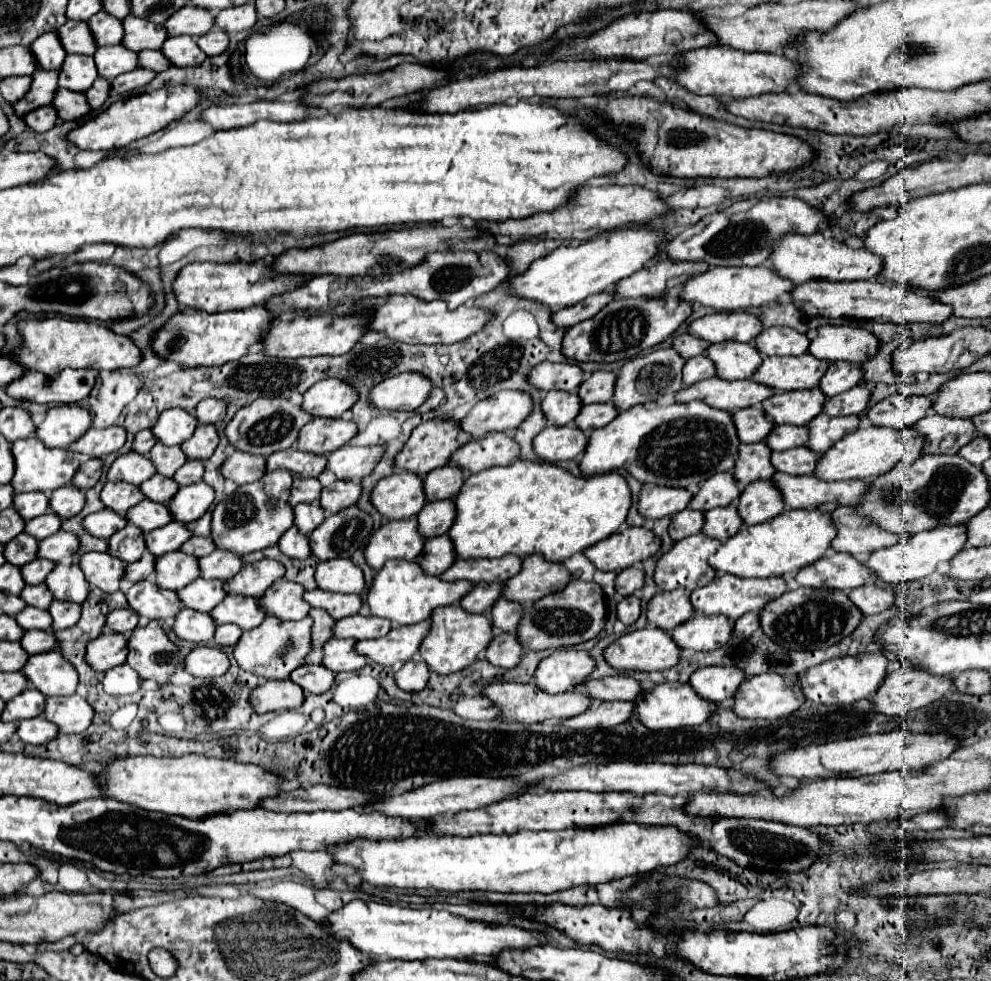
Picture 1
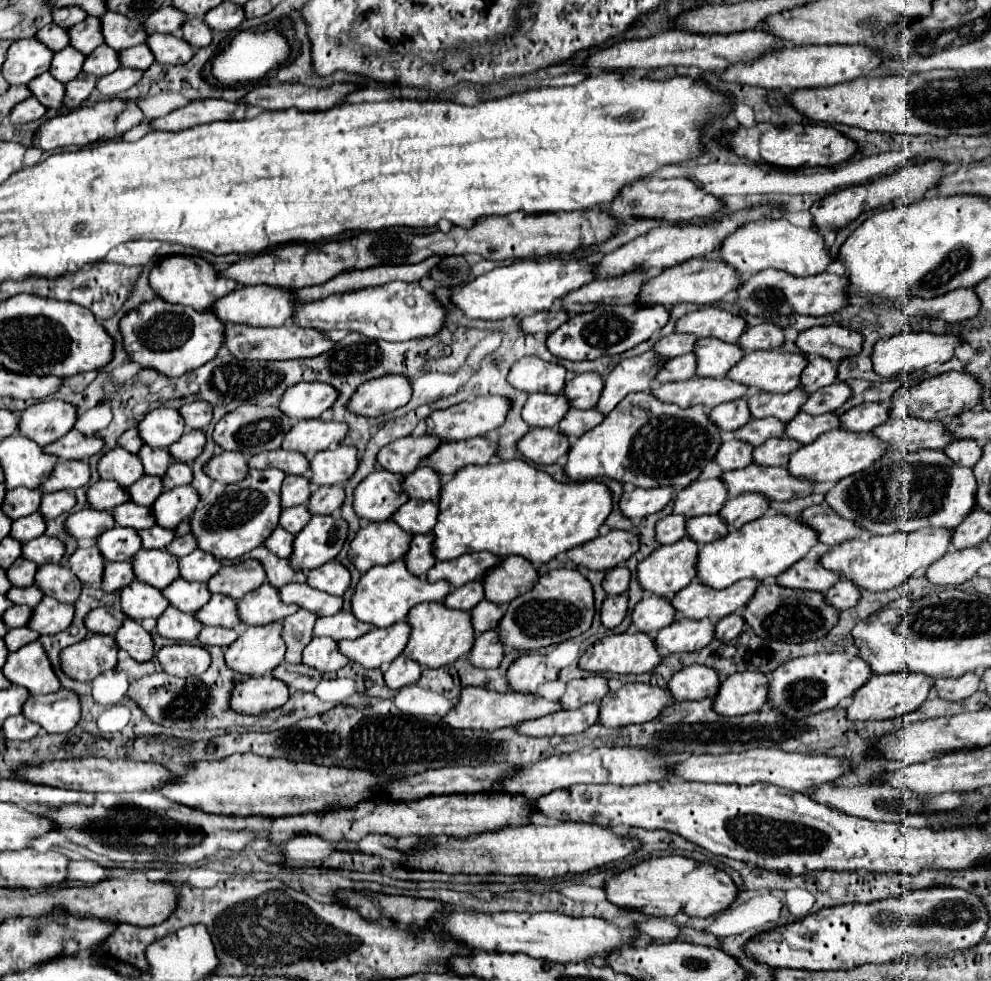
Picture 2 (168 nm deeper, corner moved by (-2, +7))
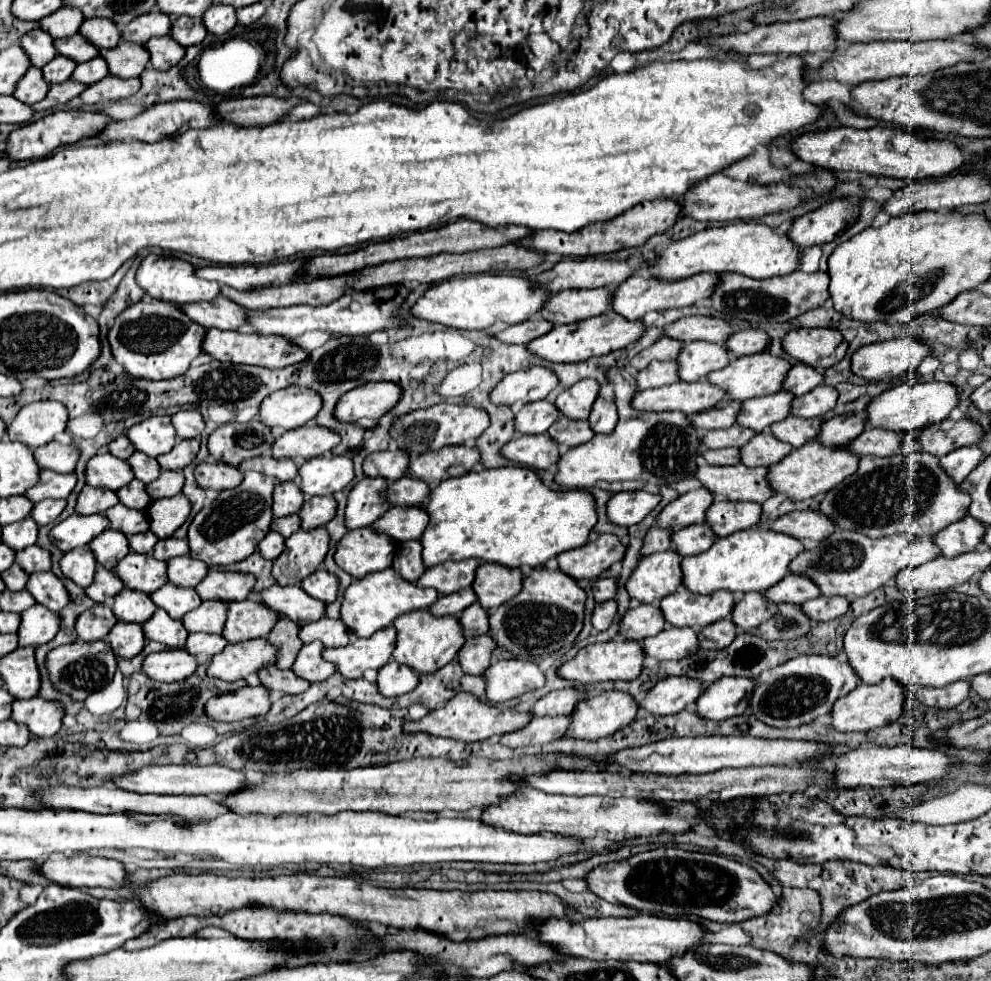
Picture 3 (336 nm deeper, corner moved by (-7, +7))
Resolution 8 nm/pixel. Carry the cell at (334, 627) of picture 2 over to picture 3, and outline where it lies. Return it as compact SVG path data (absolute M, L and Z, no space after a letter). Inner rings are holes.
M321 618L313 624L299 628L299 638L303 644L319 640L325 648L347 646L349 636L351 634L349 634L349 630L345 630L345 626L341 626L341 620L331 620L331 618Z

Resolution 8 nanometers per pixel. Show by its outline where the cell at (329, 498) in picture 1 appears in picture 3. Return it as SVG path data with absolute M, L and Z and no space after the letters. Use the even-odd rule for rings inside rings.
M331 496L329 498L309 498L299 512L301 528L313 530L313 528L325 526L335 516L335 508L337 504Z

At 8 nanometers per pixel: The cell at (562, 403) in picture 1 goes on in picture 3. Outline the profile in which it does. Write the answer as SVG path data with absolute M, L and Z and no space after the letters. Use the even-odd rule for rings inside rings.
M531 402L515 414L515 430L519 434L543 434L557 420L557 416L557 408L551 402Z

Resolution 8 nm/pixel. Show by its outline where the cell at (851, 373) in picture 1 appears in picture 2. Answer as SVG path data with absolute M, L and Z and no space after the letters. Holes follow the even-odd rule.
M812 358L810 364L806 366L804 370L804 376L802 376L802 386L806 388L806 392L816 392L824 386L830 386L834 384L838 378L838 366L826 358Z

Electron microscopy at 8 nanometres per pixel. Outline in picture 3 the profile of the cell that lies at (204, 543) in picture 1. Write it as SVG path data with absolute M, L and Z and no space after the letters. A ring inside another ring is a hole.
M177 538L159 540L157 546L153 548L153 558L157 560L169 560L169 558L183 556L183 554L189 554L189 546L185 540L177 540Z

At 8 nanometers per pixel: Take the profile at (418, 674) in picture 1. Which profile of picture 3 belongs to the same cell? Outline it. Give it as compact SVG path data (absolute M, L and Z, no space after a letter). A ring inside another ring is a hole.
M397 662L385 664L377 674L377 688L387 698L399 698L417 686L419 674L413 674L409 666L397 666Z

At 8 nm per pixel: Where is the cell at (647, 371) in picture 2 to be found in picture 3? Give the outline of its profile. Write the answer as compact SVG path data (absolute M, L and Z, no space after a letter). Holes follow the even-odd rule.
M601 396L595 400L591 416L589 416L589 426L595 434L611 434L617 426L617 406L613 402L605 402Z

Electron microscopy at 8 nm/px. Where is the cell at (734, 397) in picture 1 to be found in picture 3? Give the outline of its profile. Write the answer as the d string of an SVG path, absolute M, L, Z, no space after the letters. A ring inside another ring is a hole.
M673 382L669 386L659 386L653 390L641 390L633 396L631 408L639 412L665 412L679 410L689 414L697 414L709 406L715 406L721 398L725 398L723 390L717 386L709 386L709 382Z

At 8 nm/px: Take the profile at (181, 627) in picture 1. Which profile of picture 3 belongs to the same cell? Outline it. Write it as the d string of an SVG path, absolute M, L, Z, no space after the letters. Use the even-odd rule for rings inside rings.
M157 610L147 622L141 624L141 628L147 640L161 642L169 648L183 648L187 640L187 630L181 626L181 620L169 618L165 610Z

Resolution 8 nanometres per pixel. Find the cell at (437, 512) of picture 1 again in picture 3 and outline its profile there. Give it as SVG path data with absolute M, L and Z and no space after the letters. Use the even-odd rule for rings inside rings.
M393 506L377 522L373 522L371 528L395 542L405 542L421 538L425 522L429 522L429 518L425 518L425 510L421 510L421 506Z

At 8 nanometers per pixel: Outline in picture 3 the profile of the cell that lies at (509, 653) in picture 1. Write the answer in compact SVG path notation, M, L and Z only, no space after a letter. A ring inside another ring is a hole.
M487 634L485 636L475 636L475 638L467 640L461 646L459 654L457 654L461 670L465 674L477 674L477 676L481 676L485 672L485 668L491 664L489 660L491 660L493 650L495 650L495 642Z

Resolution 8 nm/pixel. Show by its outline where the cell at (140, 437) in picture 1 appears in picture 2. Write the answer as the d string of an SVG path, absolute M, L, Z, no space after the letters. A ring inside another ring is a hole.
M130 428L130 430L126 430L122 436L120 436L120 440L118 440L118 444L120 446L124 446L128 452L132 452L132 454L136 454L140 448L142 448L142 440L140 440L140 436L138 436L138 428Z

